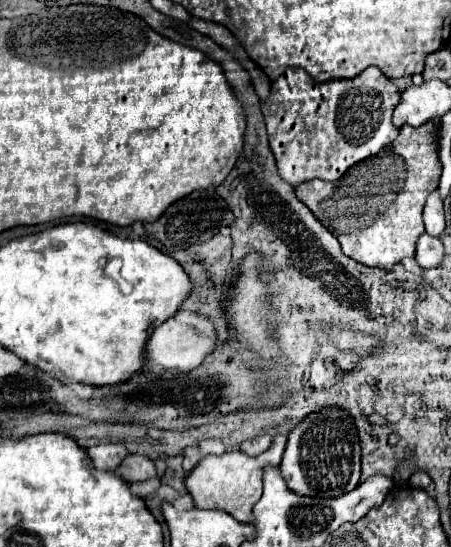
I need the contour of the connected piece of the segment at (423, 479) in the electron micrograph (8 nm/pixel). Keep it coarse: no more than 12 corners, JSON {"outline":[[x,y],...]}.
{"outline":[[424,471],[415,472],[410,486],[426,488],[432,479]]}

